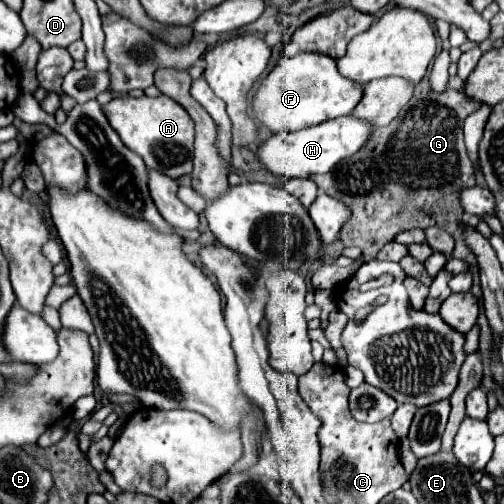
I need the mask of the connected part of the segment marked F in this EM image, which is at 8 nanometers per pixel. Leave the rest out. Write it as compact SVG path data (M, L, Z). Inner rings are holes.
M302 52L294 56L282 56L278 60L274 70L260 82L260 88L252 100L252 112L272 132L292 132L338 116L348 116L360 102L360 96L360 84L344 80L336 72L336 62L332 58L324 54Z

